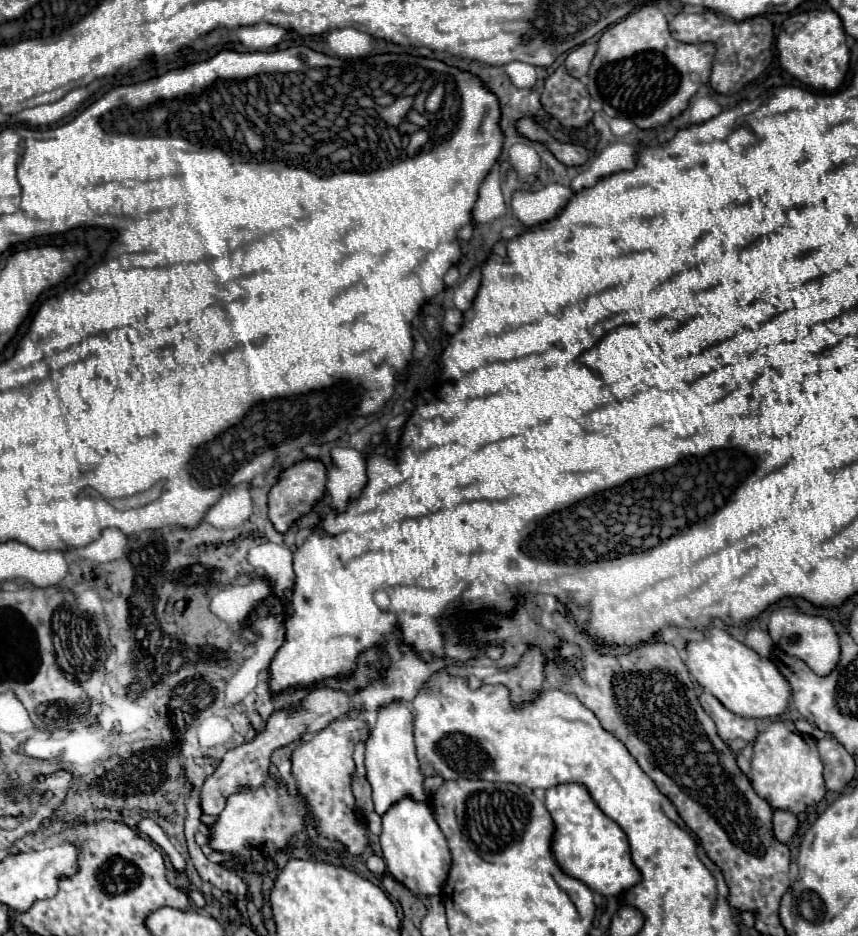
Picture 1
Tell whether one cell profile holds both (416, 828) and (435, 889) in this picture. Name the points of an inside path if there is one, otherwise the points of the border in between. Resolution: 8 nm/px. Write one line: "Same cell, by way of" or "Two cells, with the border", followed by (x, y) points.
Same cell, by way of (420, 864)

